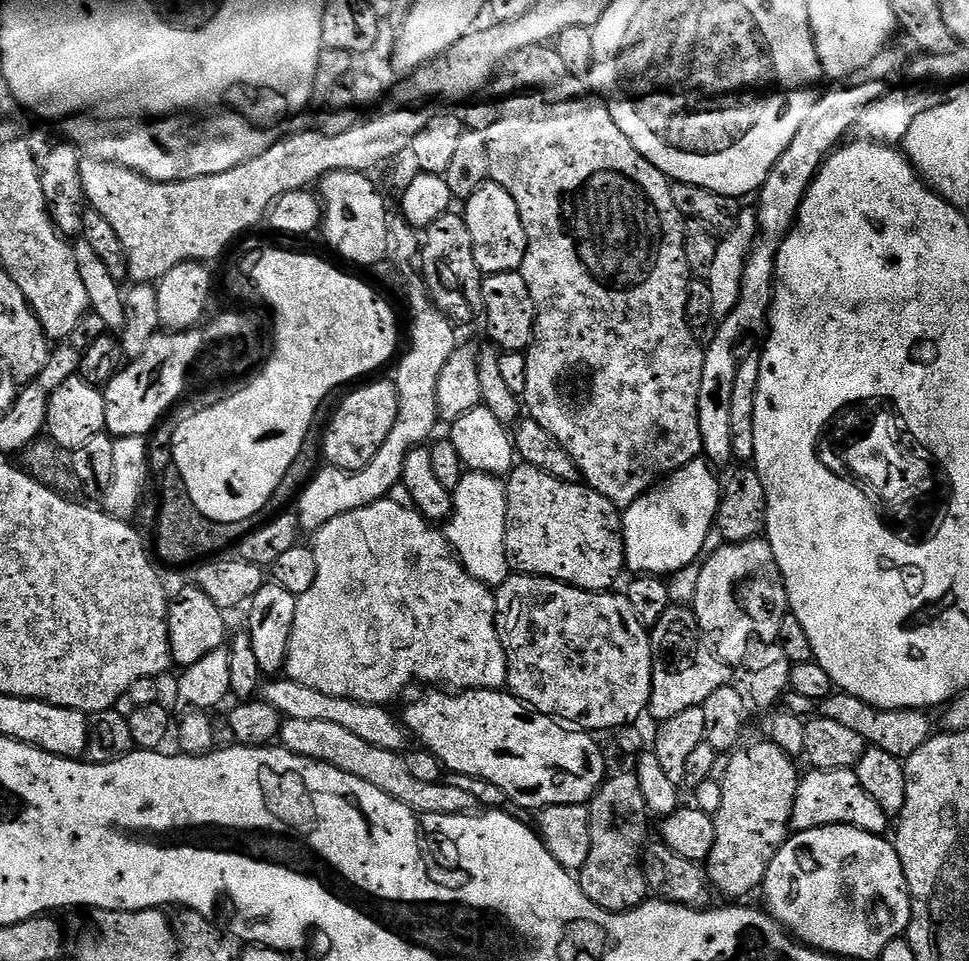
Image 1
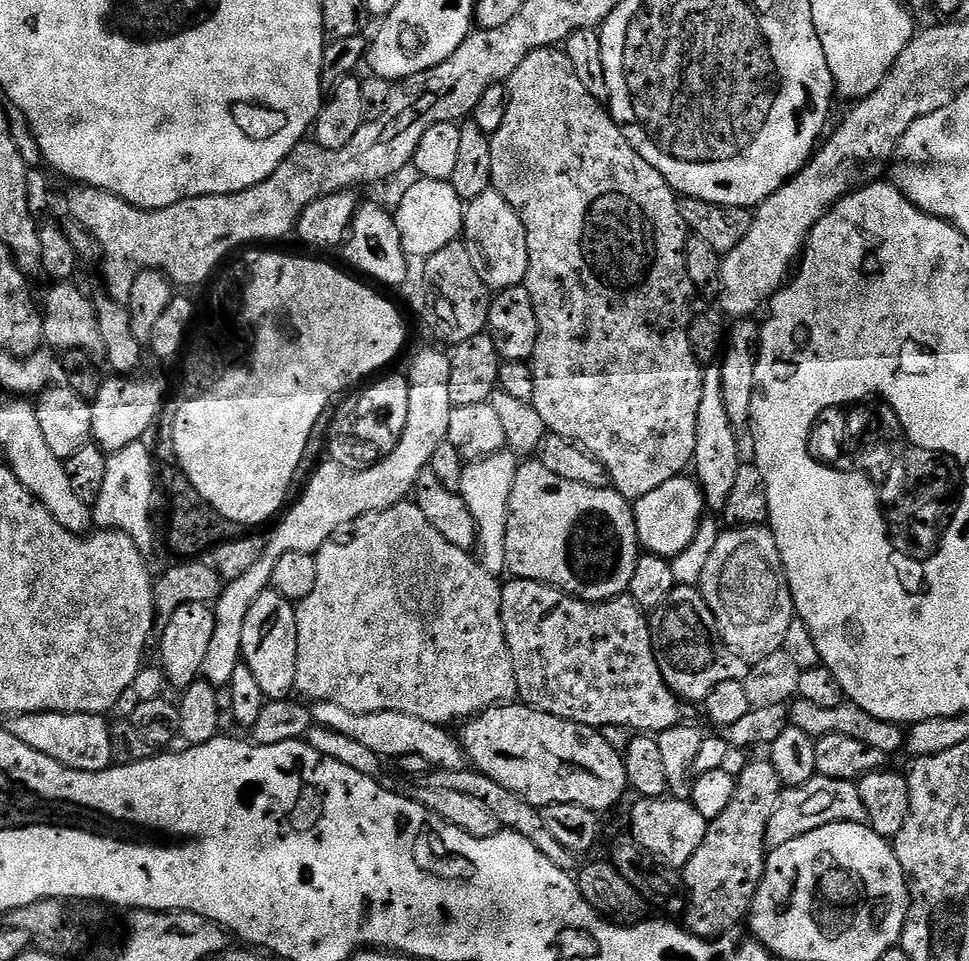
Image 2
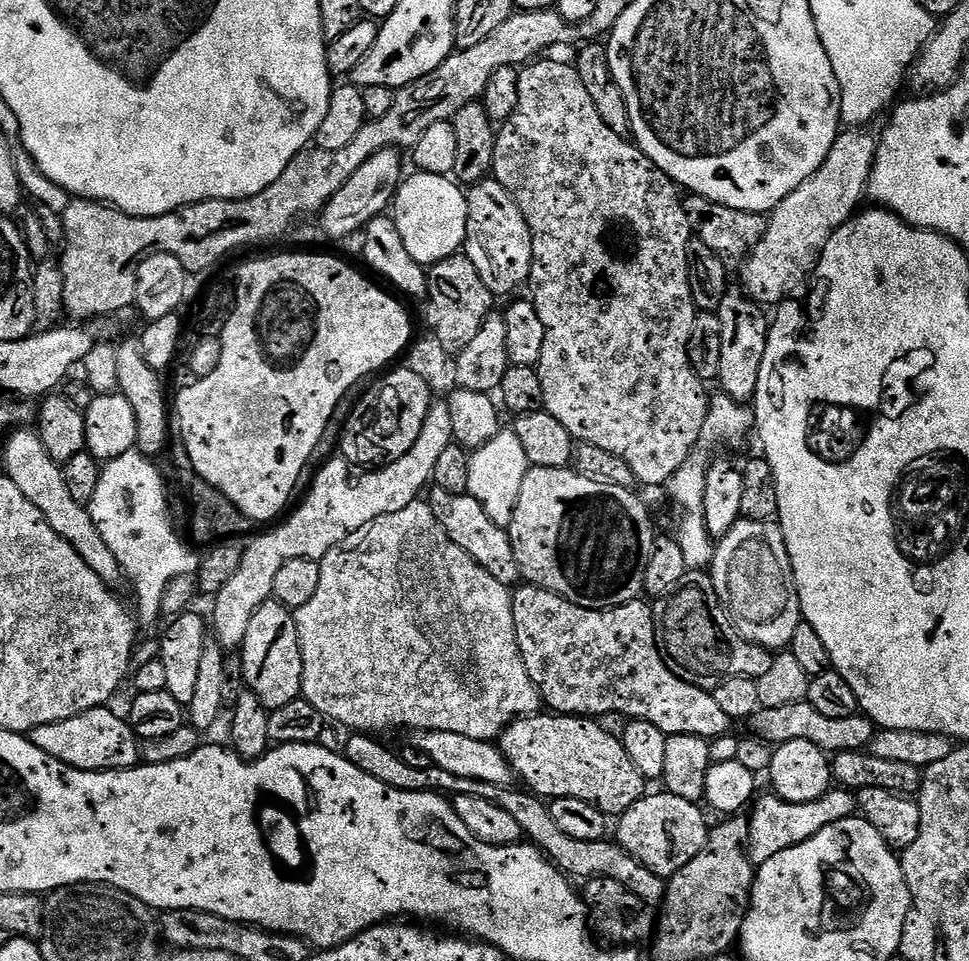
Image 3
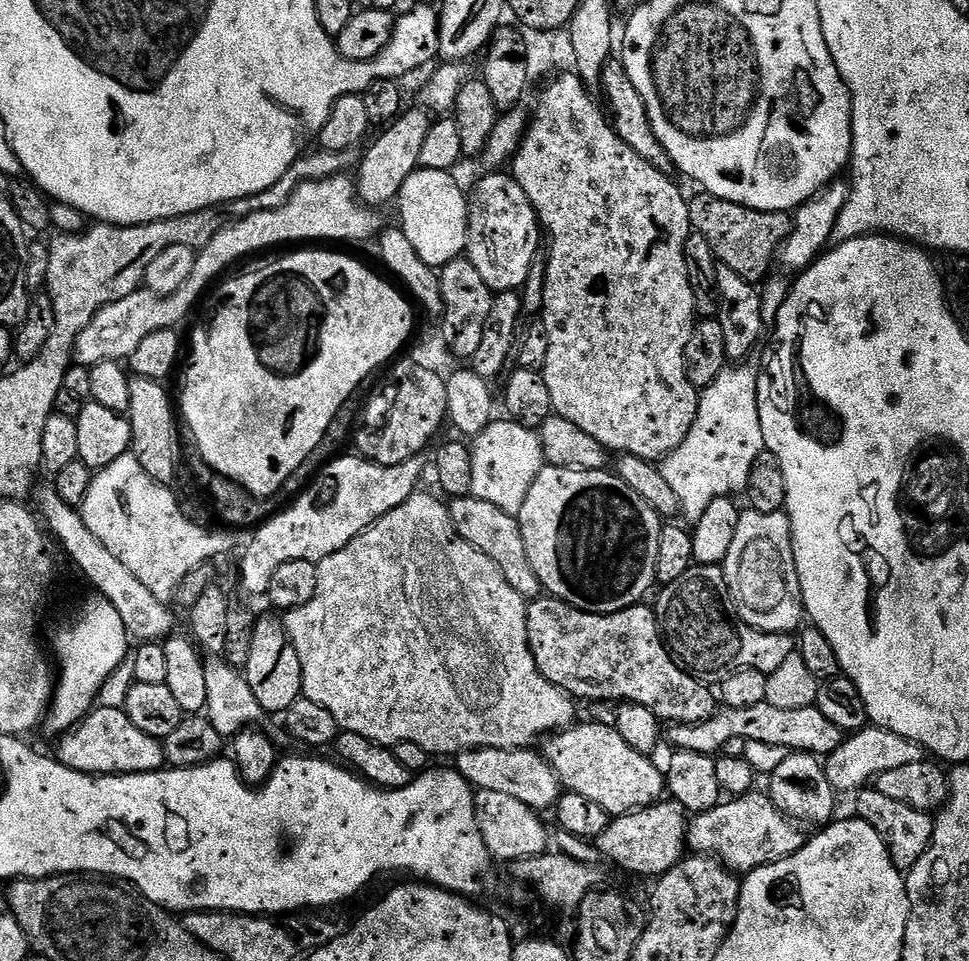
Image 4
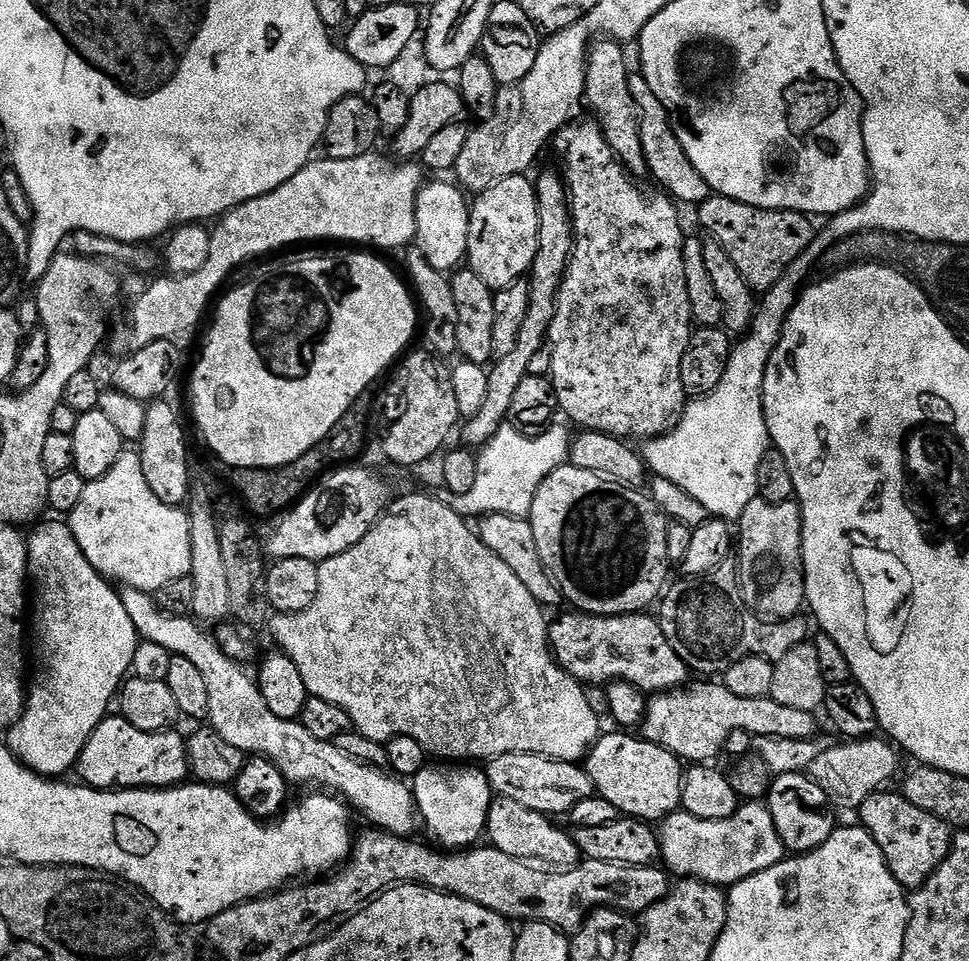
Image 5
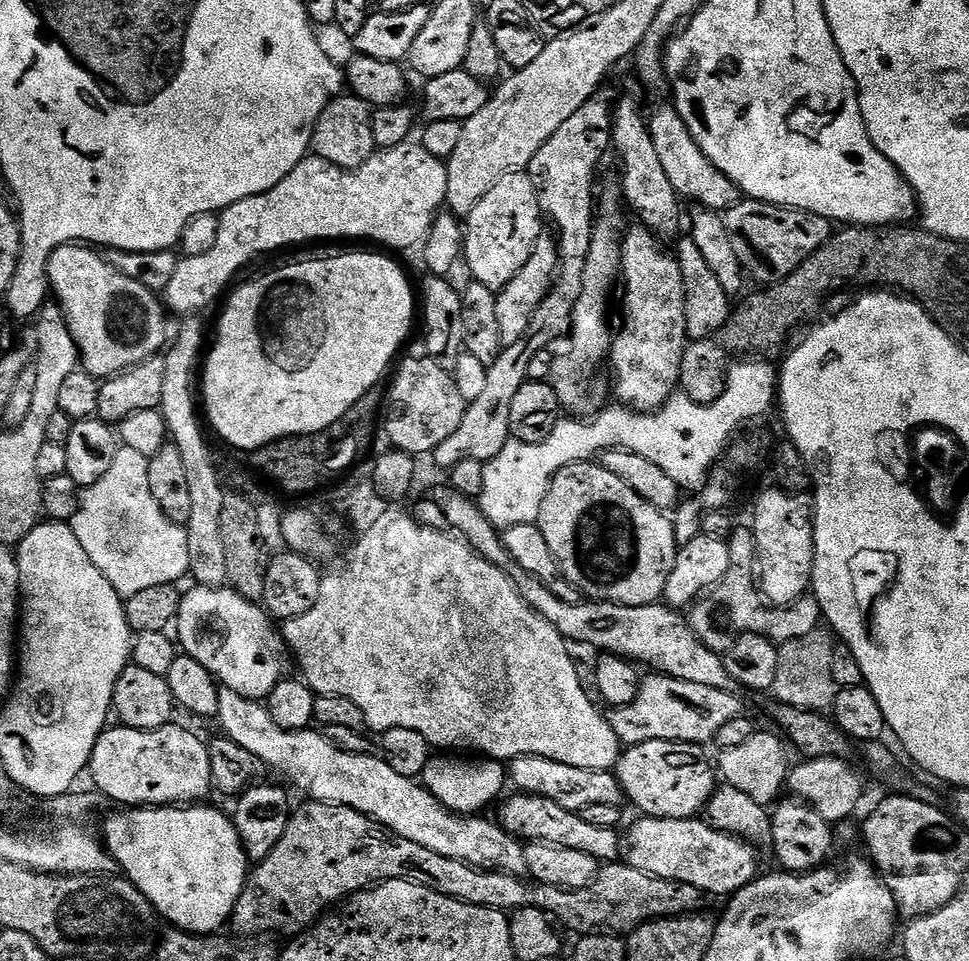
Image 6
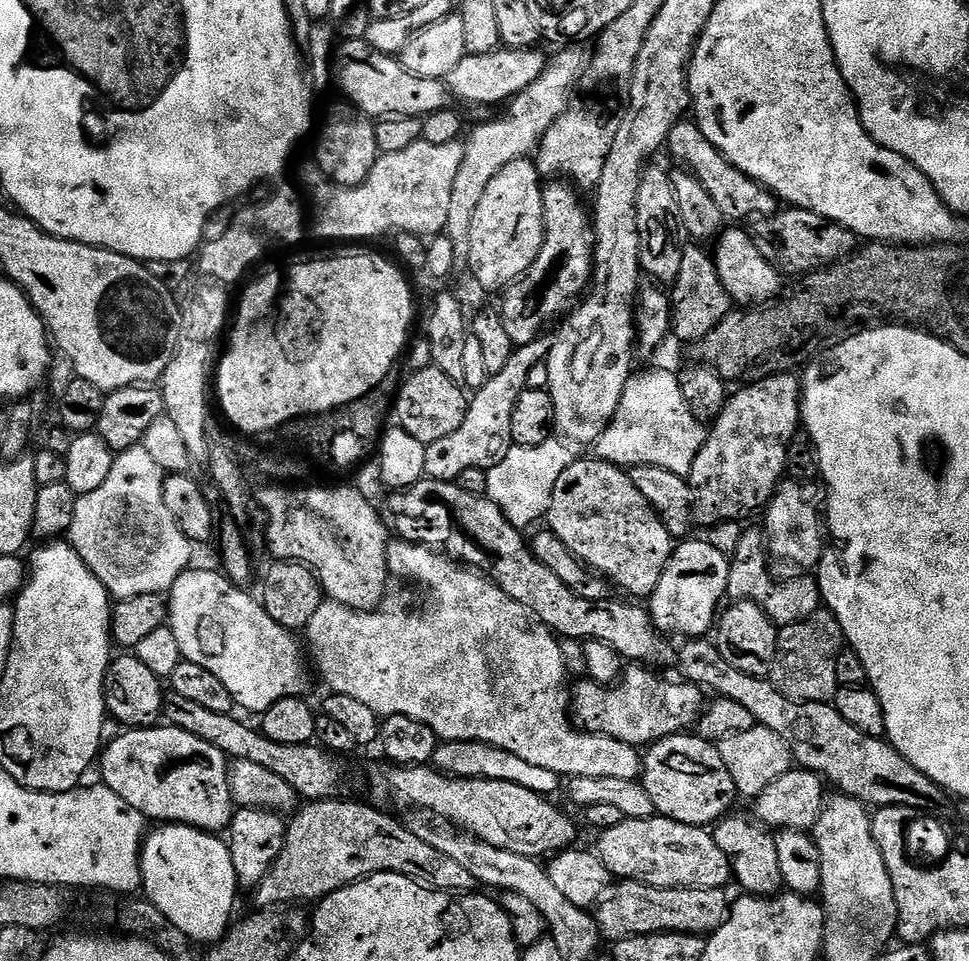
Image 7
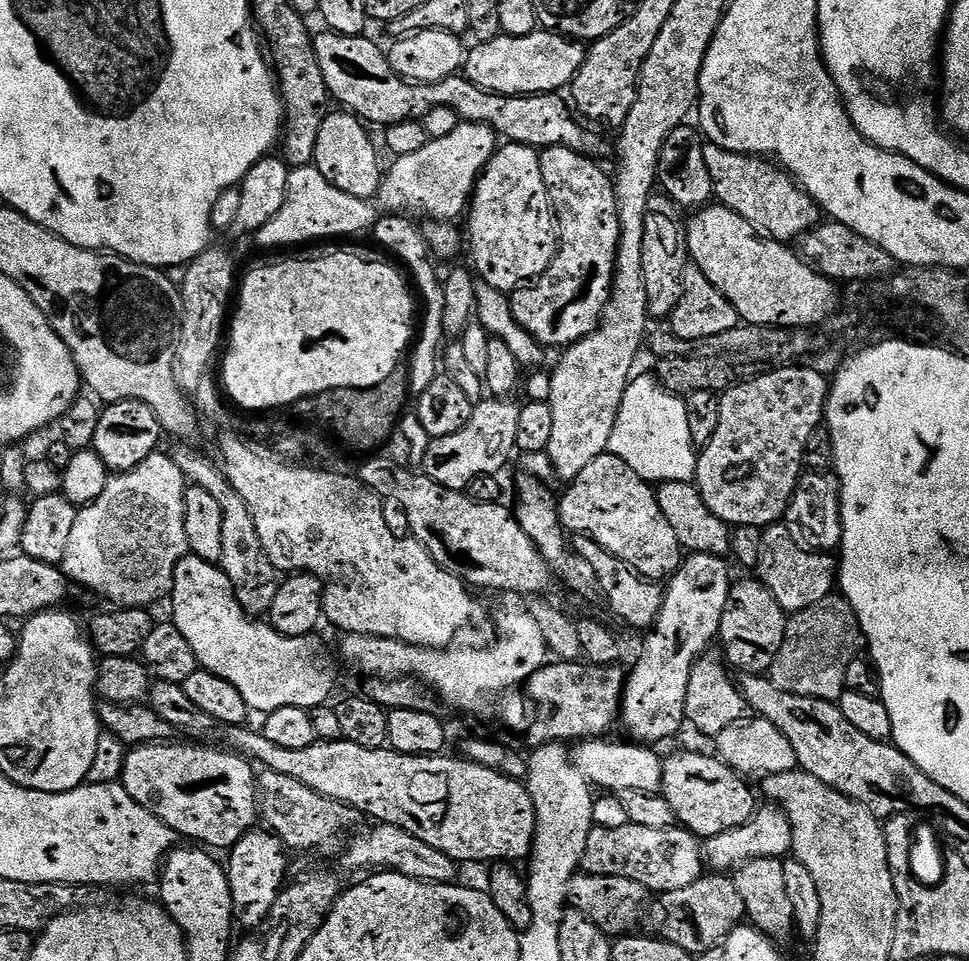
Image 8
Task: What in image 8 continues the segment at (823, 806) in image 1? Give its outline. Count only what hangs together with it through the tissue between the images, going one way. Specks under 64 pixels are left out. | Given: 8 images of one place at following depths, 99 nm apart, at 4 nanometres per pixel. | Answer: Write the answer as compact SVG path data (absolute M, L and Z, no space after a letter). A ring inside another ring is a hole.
M623 824L617 828L593 827L590 838L586 838L586 850L582 861L583 871L614 878L630 878L647 888L649 893L663 894L670 890L682 890L682 886L690 886L690 882L699 880L706 872L706 861L701 841L693 832L683 826L673 826L666 830L654 830L650 826Z

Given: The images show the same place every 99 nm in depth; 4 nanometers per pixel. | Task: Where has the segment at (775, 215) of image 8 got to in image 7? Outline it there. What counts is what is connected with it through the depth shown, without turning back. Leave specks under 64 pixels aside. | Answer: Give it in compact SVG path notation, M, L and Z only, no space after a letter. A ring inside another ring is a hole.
M685 118L670 130L670 138L666 145L667 151L672 151L672 156L676 160L685 160L687 171L696 176L710 193L710 198L718 202L718 210L729 221L744 222L747 216L755 218L767 218L773 216L778 211L777 197L773 196L767 188L761 186L754 178L742 174L731 164L723 154L715 148L712 143L702 134L702 130L691 119Z

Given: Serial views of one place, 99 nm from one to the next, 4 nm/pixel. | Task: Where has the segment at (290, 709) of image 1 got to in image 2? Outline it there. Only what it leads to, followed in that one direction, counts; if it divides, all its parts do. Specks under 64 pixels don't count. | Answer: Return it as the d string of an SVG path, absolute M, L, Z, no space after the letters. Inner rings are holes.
M325 700L313 703L312 722L321 728L329 728L338 734L346 734L346 738L354 738L361 746L374 750L385 761L399 761L406 754L419 754L426 758L436 770L462 770L466 766L464 748L455 735L452 736L443 724L425 722L422 718L414 718L414 714L398 714L398 710L382 710L378 714L354 714L354 710L345 710L342 706L334 706Z

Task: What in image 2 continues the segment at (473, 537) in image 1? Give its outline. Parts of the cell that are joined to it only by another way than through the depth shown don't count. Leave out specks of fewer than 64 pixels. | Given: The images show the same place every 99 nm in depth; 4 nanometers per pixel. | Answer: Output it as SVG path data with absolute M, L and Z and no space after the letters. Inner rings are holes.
M505 450L495 452L493 456L487 456L481 460L473 460L465 463L464 473L462 474L462 486L460 487L460 497L470 506L470 514L474 514L476 523L476 534L478 537L478 559L480 565L487 572L493 574L503 573L506 568L506 522L508 521L508 507L510 506L510 490L514 490L514 474L518 467L518 457L515 452Z

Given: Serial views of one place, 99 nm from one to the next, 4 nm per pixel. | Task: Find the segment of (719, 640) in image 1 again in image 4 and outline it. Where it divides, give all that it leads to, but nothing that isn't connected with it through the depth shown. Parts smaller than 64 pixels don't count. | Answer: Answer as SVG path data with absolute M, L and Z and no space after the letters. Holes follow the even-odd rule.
M751 507L741 511L730 554L726 554L722 567L728 587L727 599L739 623L763 632L789 634L805 623L802 586L794 562L792 527L787 511L762 514Z

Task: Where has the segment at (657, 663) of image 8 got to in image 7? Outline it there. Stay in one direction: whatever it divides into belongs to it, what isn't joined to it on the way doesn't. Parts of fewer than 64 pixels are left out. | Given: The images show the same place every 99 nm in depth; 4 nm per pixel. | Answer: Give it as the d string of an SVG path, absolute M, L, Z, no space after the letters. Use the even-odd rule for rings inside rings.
M688 538L675 545L672 558L648 598L649 616L657 631L673 632L679 638L699 639L715 625L721 600L725 599L729 584L730 558L722 554L707 539Z

